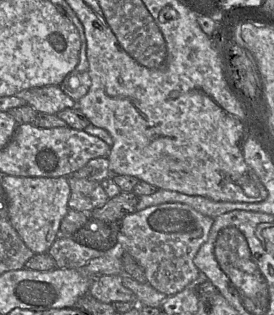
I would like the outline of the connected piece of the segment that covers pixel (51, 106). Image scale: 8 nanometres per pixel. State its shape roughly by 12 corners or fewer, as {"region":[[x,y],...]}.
{"region":[[60,86],[17,95],[38,112],[57,114],[77,106]]}

